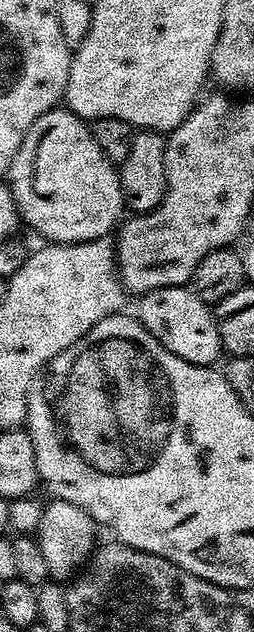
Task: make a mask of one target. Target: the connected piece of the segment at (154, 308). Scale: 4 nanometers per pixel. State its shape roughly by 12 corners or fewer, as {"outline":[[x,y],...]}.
{"outline":[[186,286],[147,290],[138,323],[194,366],[224,351],[214,311]]}

